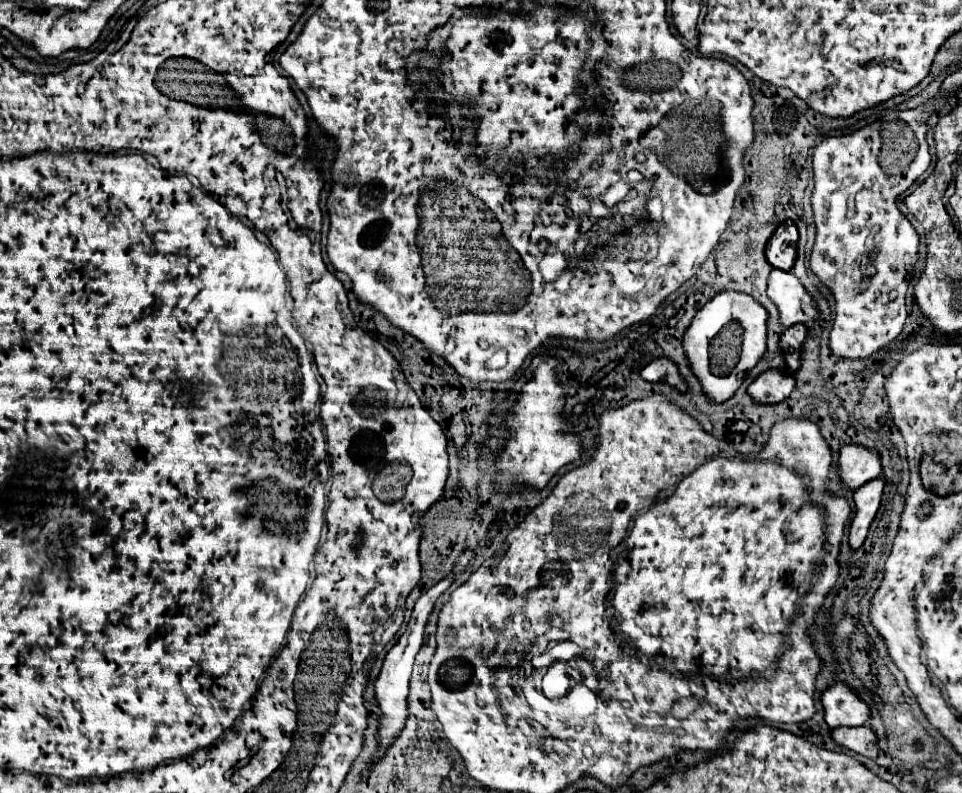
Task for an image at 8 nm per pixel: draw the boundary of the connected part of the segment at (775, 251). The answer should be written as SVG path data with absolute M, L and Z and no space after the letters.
M791 220L781 222L775 234L771 236L771 240L767 242L765 254L769 264L779 270L791 270L797 260L797 240L799 240L799 232L795 222Z

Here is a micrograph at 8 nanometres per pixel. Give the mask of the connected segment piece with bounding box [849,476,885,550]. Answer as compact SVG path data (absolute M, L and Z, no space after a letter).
M875 478L873 482L865 482L861 488L855 490L853 494L853 500L855 500L855 518L851 522L851 532L849 532L849 544L853 550L857 550L865 536L867 536L867 530L881 506L881 494L883 494L883 488L885 488L885 478Z

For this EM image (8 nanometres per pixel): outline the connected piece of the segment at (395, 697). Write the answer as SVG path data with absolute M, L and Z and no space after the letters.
M453 574L445 576L441 582L437 582L433 588L429 588L425 594L421 594L421 598L417 600L415 604L415 610L411 614L411 620L407 624L407 630L401 634L401 638L397 640L397 644L387 652L385 656L385 662L383 662L383 668L381 668L381 674L375 682L375 694L377 694L377 700L379 700L379 708L381 708L381 722L379 722L379 752L377 756L383 754L383 750L397 738L399 730L403 728L405 724L405 718L407 718L407 694L409 694L409 676L411 676L411 668L413 668L413 662L415 662L415 656L417 652L421 650L423 646L423 634L425 634L425 626L427 626L427 620L429 620L429 614L433 612L433 606L437 602L437 598L453 584Z

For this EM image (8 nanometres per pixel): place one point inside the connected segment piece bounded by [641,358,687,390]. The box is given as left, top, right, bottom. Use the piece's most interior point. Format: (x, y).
(660, 369)

